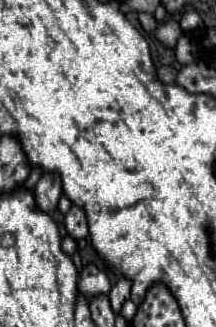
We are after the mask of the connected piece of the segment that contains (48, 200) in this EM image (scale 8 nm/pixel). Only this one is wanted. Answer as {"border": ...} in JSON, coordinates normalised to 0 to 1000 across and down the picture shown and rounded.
{"border":[[[204,532],[185,544],[185,557],[157,575],[157,618],[167,636],[194,648],[231,648],[269,630],[269,606],[287,599],[287,575],[278,575],[278,538],[259,532]]]}

